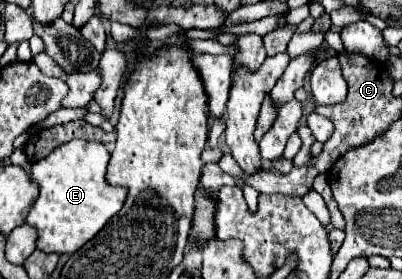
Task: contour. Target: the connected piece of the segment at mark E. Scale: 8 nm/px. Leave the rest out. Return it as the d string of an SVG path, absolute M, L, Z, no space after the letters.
M74 139L48 157L32 163L32 177L40 185L40 195L34 201L26 223L38 229L38 249L46 253L74 253L88 243L124 205L124 187L106 183L106 165L110 153L98 141Z

